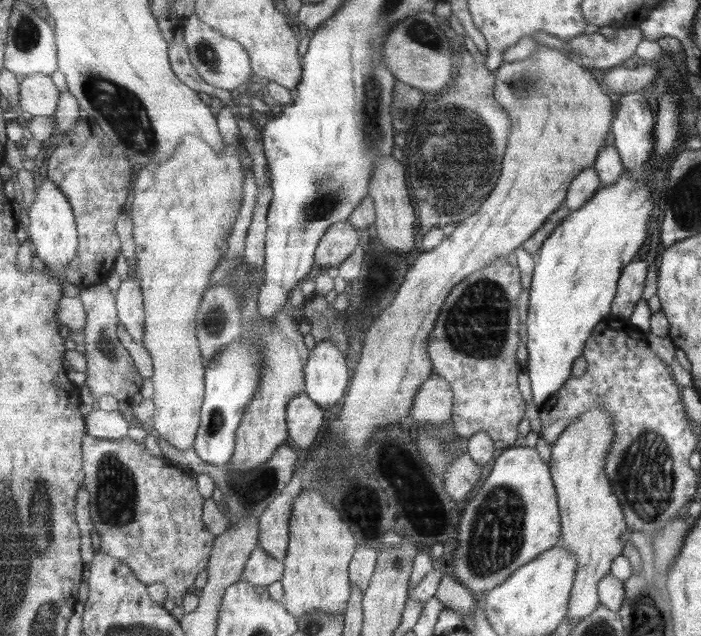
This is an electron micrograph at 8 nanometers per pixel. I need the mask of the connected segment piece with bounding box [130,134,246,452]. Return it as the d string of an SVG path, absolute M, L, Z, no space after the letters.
M186 134L179 143L171 160L165 164L141 166L133 186L132 221L136 255L138 258L138 279L144 296L146 310L146 334L144 348L154 362L153 401L156 413L152 420L152 432L160 435L179 450L193 449L200 423L206 392L206 366L197 340L198 312L203 297L211 284L212 274L225 255L225 246L242 211L246 184L246 168L235 145L225 141L225 148L218 153L200 136Z

